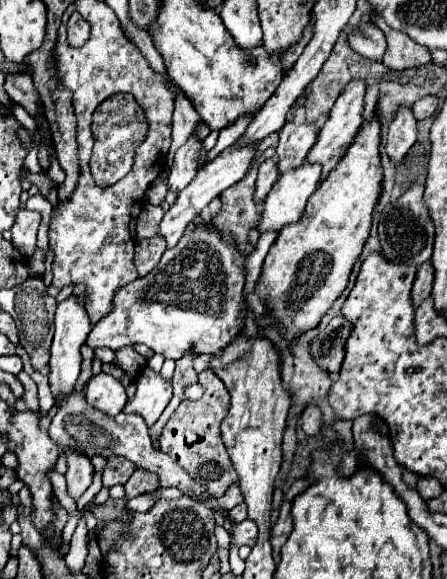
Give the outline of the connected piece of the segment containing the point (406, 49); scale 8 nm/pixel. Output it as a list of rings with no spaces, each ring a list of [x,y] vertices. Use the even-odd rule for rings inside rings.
[[[373,17],[373,23],[385,33],[387,39],[387,51],[383,55],[383,65],[389,69],[409,69],[411,65],[427,65],[431,61],[429,49],[423,45],[417,45],[411,37],[407,37],[401,31],[391,29],[381,21],[381,17]]]

